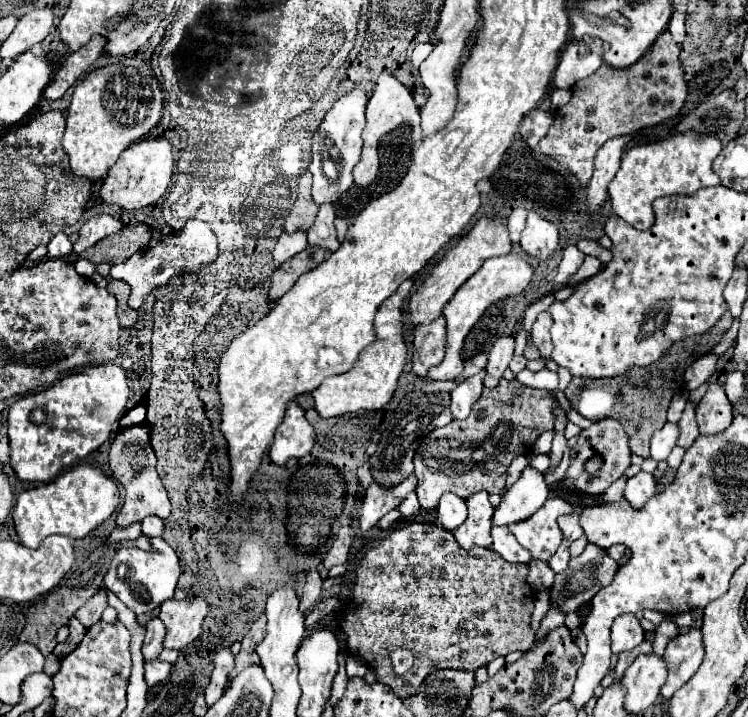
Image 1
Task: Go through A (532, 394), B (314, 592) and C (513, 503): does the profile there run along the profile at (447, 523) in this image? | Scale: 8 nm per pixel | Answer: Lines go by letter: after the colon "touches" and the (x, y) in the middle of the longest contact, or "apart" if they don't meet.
A: touches (450, 492)
B: apart
C: apart

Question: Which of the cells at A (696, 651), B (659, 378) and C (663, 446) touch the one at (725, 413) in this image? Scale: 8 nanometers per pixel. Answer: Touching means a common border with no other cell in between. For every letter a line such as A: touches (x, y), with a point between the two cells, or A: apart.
A: apart
B: apart
C: apart

